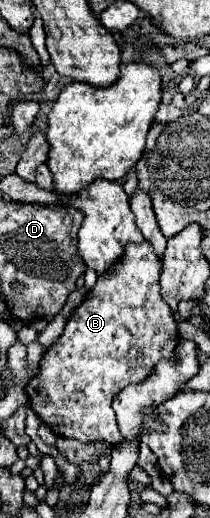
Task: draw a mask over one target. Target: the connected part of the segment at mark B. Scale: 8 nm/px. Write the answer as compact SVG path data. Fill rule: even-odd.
M149 242L127 244L123 258L109 272L105 272L105 276L97 280L95 288L87 294L85 302L67 320L61 338L51 348L47 348L39 364L39 372L27 382L25 392L29 396L31 408L43 420L43 424L53 430L53 434L73 438L83 444L105 442L109 446L117 446L125 442L123 434L119 432L115 412L111 408L113 398L125 386L145 382L145 378L153 374L161 358L173 358L173 352L179 344L177 322L171 316L171 308L161 300L159 294L159 274L161 262L157 260Z

